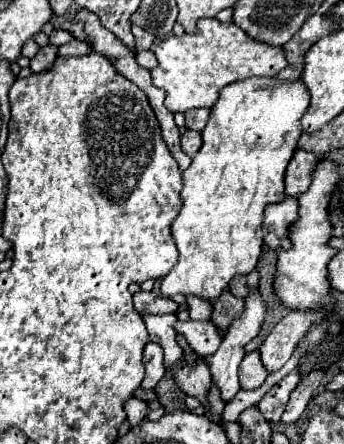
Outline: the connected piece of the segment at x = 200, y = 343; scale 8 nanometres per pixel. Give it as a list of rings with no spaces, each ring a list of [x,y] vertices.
[[[177,321],[173,329],[183,335],[189,343],[189,347],[199,355],[207,357],[213,351],[217,351],[221,337],[217,335],[217,327],[211,321]]]

